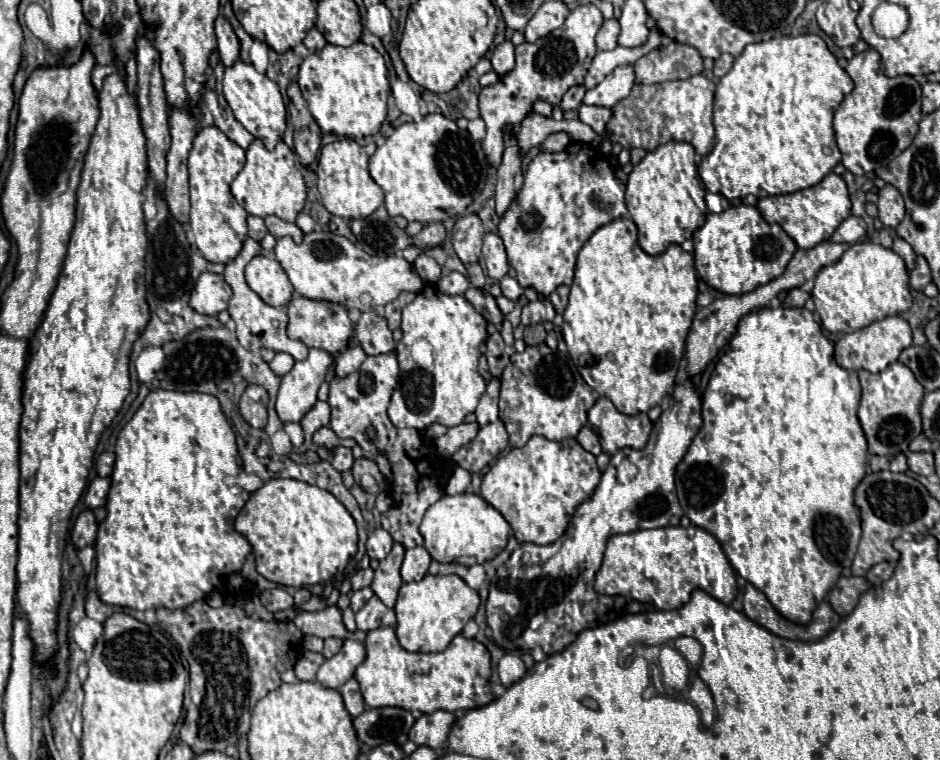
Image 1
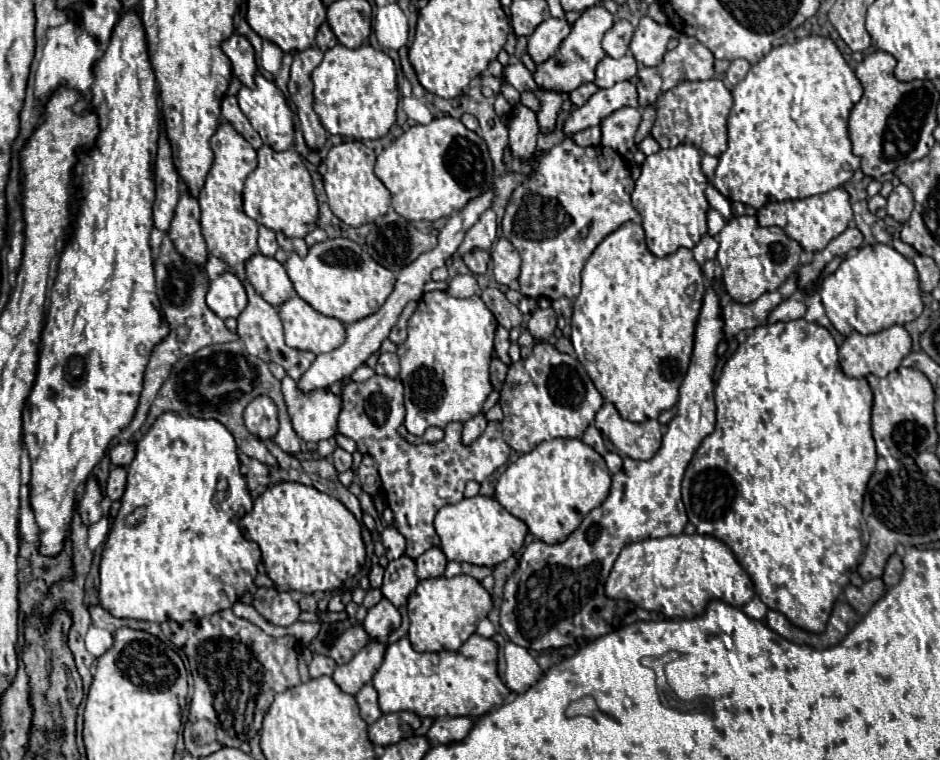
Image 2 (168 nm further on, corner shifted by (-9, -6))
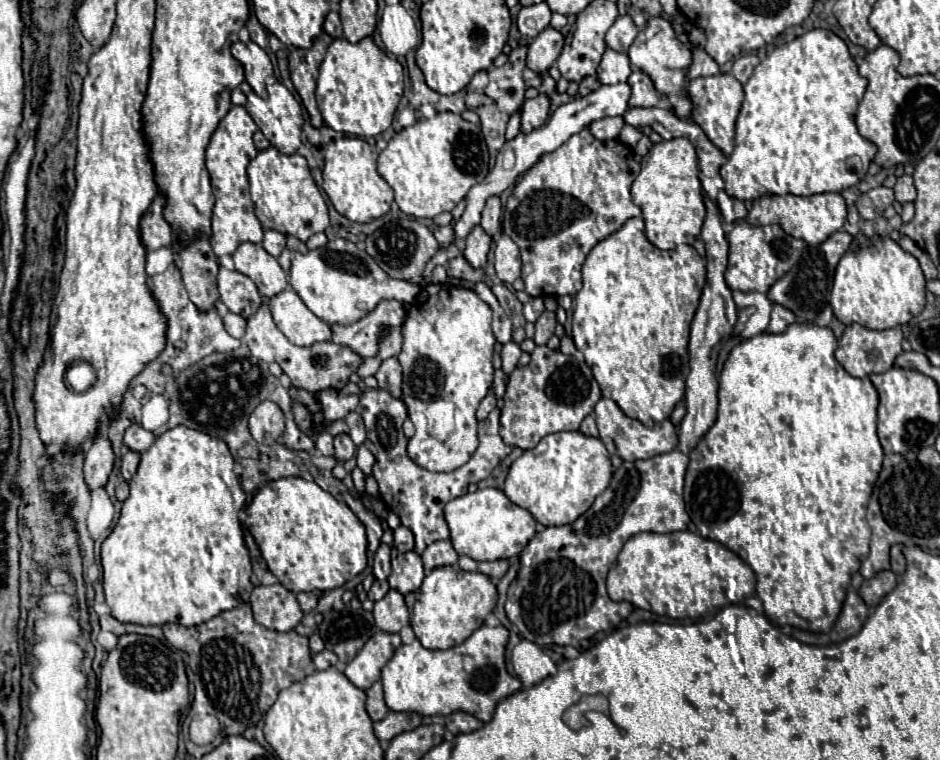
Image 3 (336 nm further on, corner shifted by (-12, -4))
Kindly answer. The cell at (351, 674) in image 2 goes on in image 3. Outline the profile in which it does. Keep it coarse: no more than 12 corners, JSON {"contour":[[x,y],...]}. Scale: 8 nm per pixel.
{"contour":[[376,632],[346,664],[346,678],[362,690],[380,680],[400,646],[398,634]]}

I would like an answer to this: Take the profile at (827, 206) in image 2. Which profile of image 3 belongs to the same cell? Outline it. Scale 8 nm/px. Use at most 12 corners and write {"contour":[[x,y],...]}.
{"contour":[[840,194],[764,196],[752,226],[780,224],[808,244],[838,232],[848,210]]}

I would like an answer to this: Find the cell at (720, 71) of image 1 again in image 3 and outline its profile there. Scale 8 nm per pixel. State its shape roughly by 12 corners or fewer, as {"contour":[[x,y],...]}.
{"contour":[[756,54],[734,60],[732,76],[746,84],[760,62]]}

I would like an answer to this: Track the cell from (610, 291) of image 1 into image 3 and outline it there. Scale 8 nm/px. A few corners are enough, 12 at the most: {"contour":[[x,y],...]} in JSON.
{"contour":[[644,220],[582,266],[572,338],[646,426],[684,398],[706,264]]}

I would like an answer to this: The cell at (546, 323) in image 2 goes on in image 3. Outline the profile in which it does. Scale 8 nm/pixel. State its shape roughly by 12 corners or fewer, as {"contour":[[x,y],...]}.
{"contour":[[544,310],[536,320],[534,342],[546,344],[554,334],[556,314]]}

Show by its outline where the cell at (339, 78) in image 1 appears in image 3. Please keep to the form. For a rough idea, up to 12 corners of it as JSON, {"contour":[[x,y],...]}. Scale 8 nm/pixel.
{"contour":[[336,38],[320,66],[324,122],[390,128],[402,64],[372,38]]}

